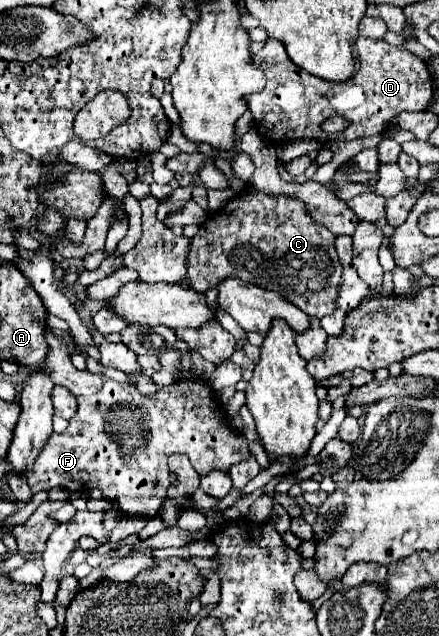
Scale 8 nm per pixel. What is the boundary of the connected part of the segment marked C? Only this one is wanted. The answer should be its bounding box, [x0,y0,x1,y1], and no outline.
[187,187,343,317]

